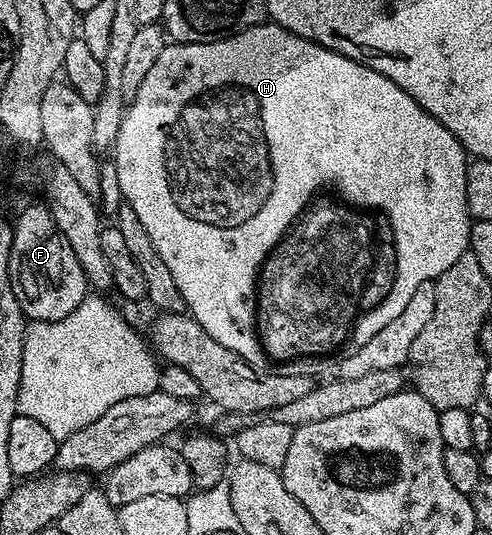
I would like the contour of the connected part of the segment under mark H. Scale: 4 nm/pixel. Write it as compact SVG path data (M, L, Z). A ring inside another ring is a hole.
M263 22L238 32L227 40L207 44L167 43L164 54L156 58L156 66L148 70L148 78L140 82L136 94L129 101L126 117L120 122L120 134L114 143L112 157L116 170L119 171L123 201L130 204L132 210L136 210L136 218L140 218L144 230L148 230L148 238L152 238L152 246L160 250L160 258L164 258L168 270L172 270L176 286L186 303L186 312L206 331L208 338L216 338L220 346L228 346L232 354L240 354L240 358L244 358L253 368L259 370L265 369L268 364L268 357L256 335L256 285L260 269L266 263L266 257L277 248L278 241L290 231L295 221L315 199L314 191L317 188L331 184L332 187L338 188L337 195L343 201L362 210L379 208L394 231L394 252L398 255L398 269L394 272L394 281L391 282L386 297L375 308L370 308L367 312L365 309L355 319L348 341L350 352L360 350L364 342L370 341L379 330L384 330L384 326L389 326L408 307L408 301L420 286L437 280L438 276L444 274L444 270L448 270L448 266L452 266L452 262L456 262L456 258L463 256L470 247L472 217L466 205L468 153L461 142L436 118L432 118L432 114L422 109L407 92L400 90L400 86L392 82L392 78L384 78L384 74L344 54L328 50L308 38L300 38L273 22Z

